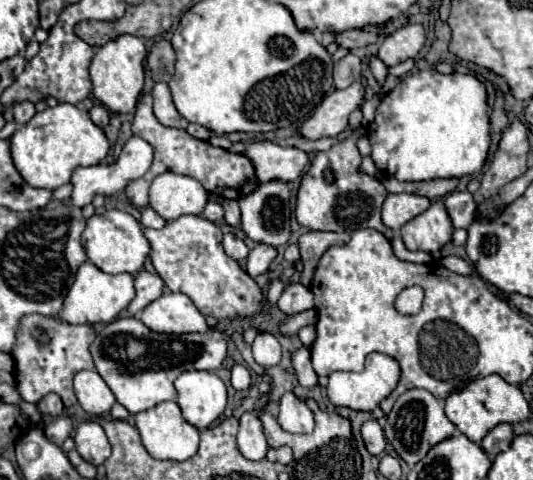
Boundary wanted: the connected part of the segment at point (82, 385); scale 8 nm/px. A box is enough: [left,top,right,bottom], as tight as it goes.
[74,370,116,416]

